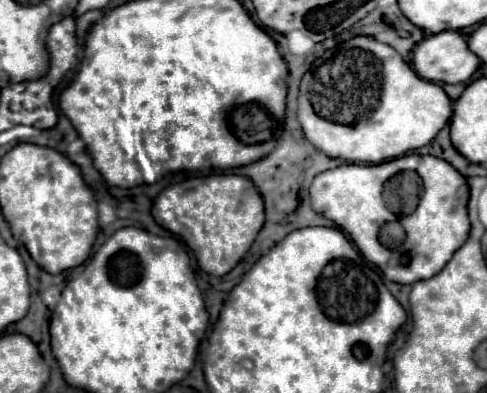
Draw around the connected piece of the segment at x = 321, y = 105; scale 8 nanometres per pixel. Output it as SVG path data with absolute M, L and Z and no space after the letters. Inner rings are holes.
M354 36L324 52L324 56L314 60L312 70L306 72L300 84L298 122L302 124L306 140L310 140L318 150L326 152L330 158L342 158L354 164L380 164L426 146L446 126L450 116L452 100L444 88L436 82L420 78L392 46L382 44L372 36Z

